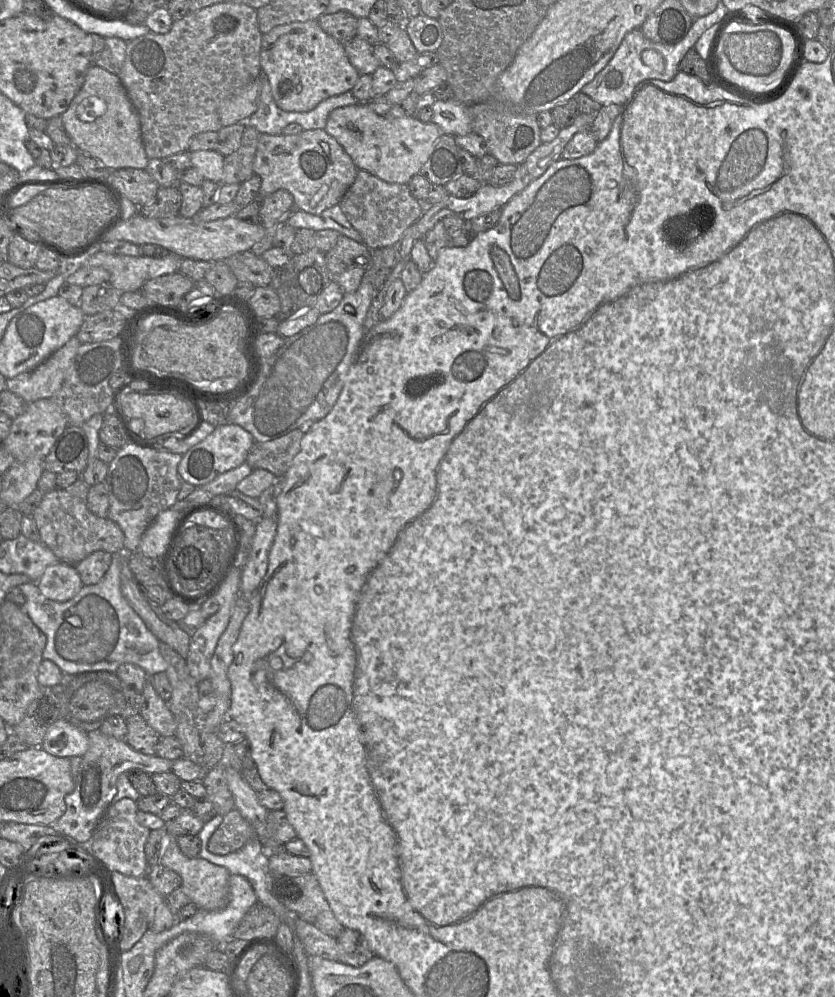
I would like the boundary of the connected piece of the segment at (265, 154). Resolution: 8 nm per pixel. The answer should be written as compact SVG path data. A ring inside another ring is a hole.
M324 129L303 130L297 135L268 135L260 133L253 172L261 179L259 197L277 190L288 191L296 209L319 215L338 205L354 183L358 168L343 147Z

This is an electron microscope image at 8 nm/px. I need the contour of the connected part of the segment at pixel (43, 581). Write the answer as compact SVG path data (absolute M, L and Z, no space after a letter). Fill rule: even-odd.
M62 562L48 566L36 582L41 594L56 602L72 599L83 587L74 566Z

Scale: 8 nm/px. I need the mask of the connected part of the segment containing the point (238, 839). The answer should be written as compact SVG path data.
M237 809L224 815L220 826L208 842L208 849L215 855L226 855L242 848L249 840L256 838L252 826Z

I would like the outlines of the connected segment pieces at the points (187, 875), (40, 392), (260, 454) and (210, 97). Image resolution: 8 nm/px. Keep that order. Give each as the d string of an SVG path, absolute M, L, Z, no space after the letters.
M166 833L161 840L161 864L175 871L182 879L181 888L199 909L207 911L223 910L230 900L229 871L221 866L198 858L188 858L179 849L177 837Z
M73 336L34 369L7 379L6 389L20 396L26 403L51 398L62 387L80 345L77 336Z
M294 429L271 441L254 441L246 462L254 470L265 469L276 477L284 477L300 451L303 435L302 429Z
M230 1L214 4L196 12L190 12L182 19L173 21L170 31L166 34L157 34L151 31L146 35L127 42L125 60L118 77L120 78L133 107L138 113L142 142L149 159L164 159L168 156L188 151L191 139L199 133L207 131L218 133L222 128L218 115L219 107L227 98L256 80L262 72L260 65L261 44L262 33L258 27L257 10L243 3L234 3Z

